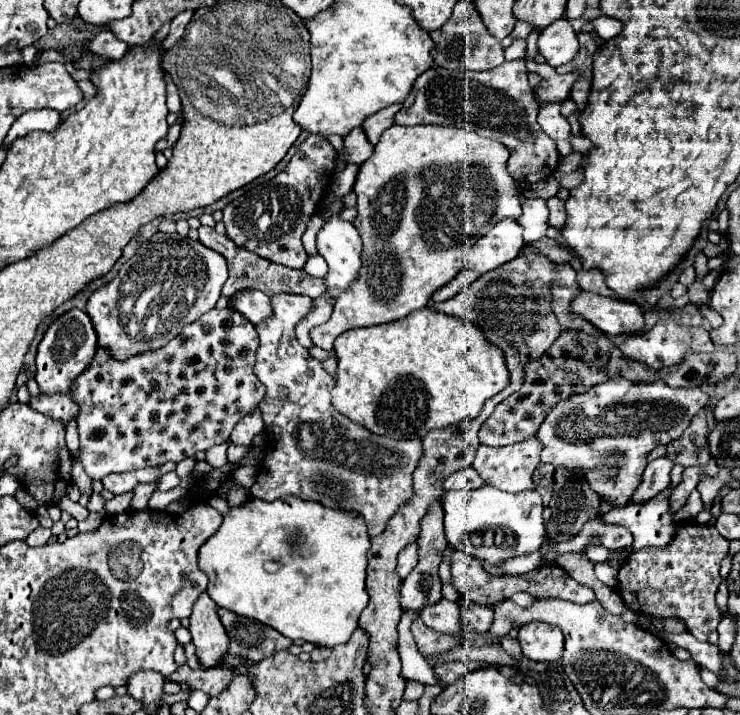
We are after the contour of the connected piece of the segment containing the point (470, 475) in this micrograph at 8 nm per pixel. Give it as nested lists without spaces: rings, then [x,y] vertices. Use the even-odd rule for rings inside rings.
[[[473,467],[459,469],[457,473],[453,473],[451,477],[447,477],[443,481],[443,489],[445,491],[453,491],[453,489],[479,489],[481,485],[485,485],[485,481],[479,477],[479,473],[475,473]]]

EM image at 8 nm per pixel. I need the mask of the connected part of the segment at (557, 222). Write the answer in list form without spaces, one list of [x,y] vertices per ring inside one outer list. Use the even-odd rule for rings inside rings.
[[[551,197],[547,199],[547,207],[549,207],[549,225],[555,229],[563,229],[567,213],[565,213],[565,201],[561,201],[559,197]]]

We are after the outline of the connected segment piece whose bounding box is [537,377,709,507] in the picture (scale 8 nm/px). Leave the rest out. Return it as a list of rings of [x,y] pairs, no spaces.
[[[613,377],[567,401],[559,401],[559,405],[551,409],[537,433],[537,439],[543,443],[541,461],[581,471],[603,501],[625,507],[641,481],[647,455],[657,445],[667,445],[683,435],[695,413],[705,407],[707,401],[709,395],[699,387],[671,389],[663,381],[635,383]]]

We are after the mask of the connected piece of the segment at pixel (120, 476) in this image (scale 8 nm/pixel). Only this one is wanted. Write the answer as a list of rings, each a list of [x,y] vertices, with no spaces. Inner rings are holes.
[[[111,473],[107,477],[101,479],[105,489],[109,489],[113,495],[121,495],[127,491],[133,491],[133,487],[137,485],[137,479],[133,477],[133,473]]]

